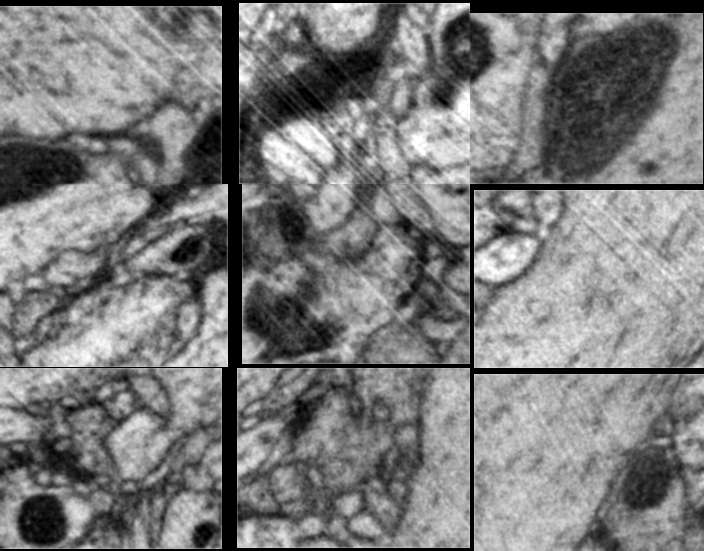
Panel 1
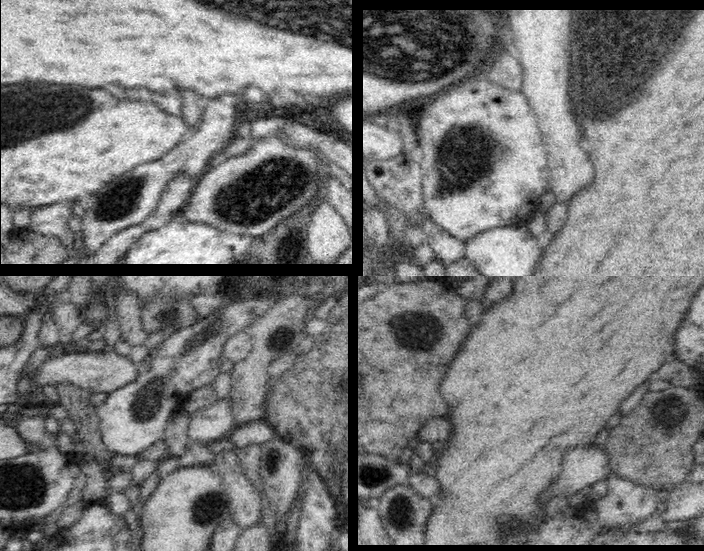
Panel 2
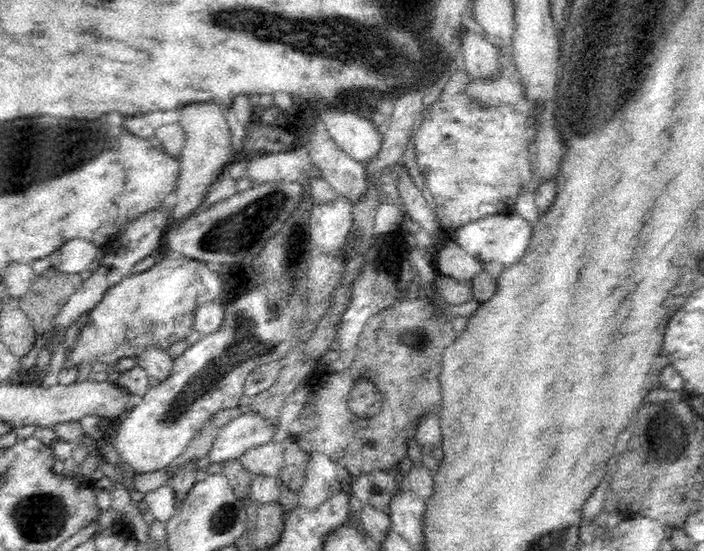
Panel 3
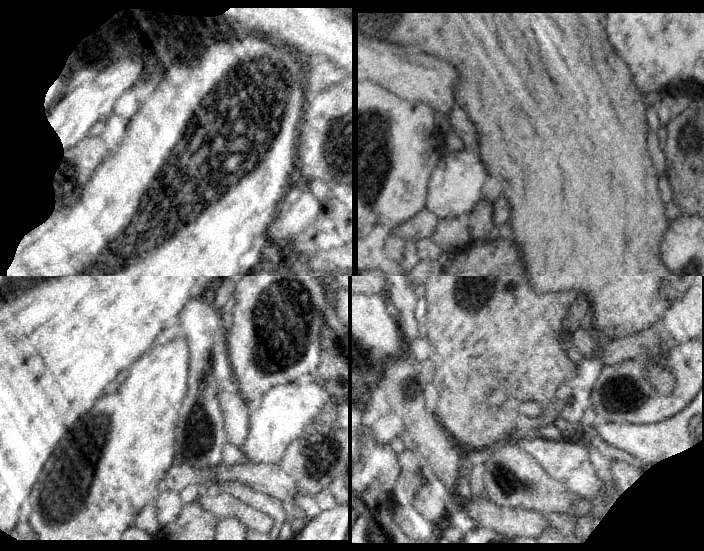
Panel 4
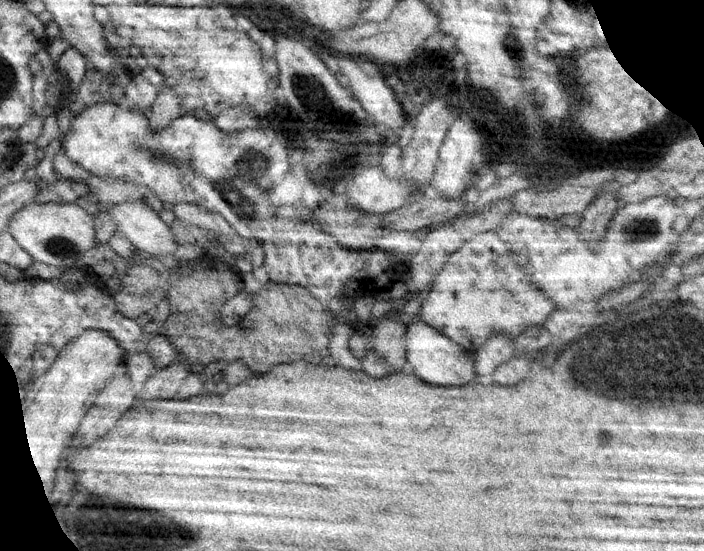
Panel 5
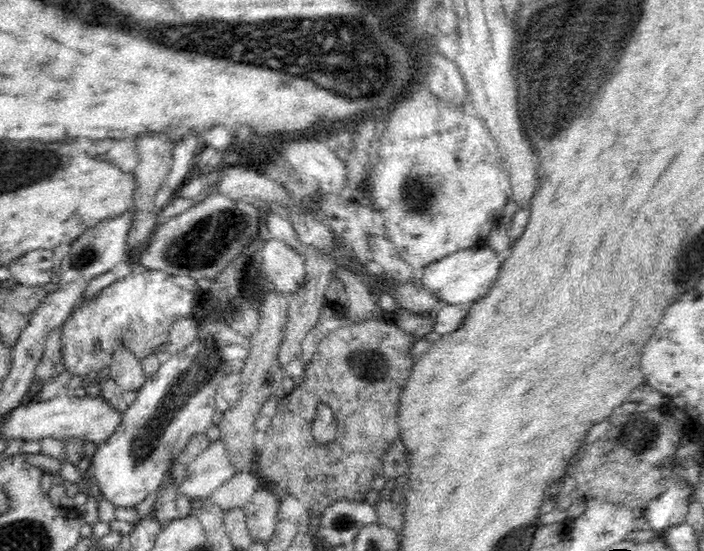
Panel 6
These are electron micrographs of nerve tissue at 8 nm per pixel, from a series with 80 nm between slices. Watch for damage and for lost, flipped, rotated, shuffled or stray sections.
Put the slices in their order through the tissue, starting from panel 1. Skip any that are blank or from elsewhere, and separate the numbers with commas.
1, 5, 3, 6, 2, 4

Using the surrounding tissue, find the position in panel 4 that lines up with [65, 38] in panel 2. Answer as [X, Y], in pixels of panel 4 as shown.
[38, 397]

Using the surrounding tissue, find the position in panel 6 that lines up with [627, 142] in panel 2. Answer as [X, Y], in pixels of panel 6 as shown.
[582, 144]

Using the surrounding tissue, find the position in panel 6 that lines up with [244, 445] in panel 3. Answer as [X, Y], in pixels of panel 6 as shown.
[215, 481]

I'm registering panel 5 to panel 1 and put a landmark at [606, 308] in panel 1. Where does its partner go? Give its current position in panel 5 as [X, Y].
[460, 465]

